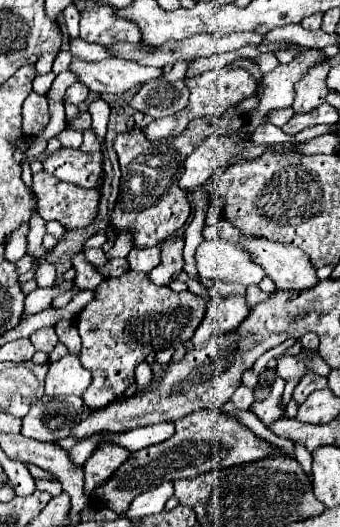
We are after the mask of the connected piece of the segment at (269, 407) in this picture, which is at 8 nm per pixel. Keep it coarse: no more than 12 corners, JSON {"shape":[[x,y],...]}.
{"shape":[[274,379],[264,401],[250,405],[266,427],[286,417],[282,407],[284,379]]}

